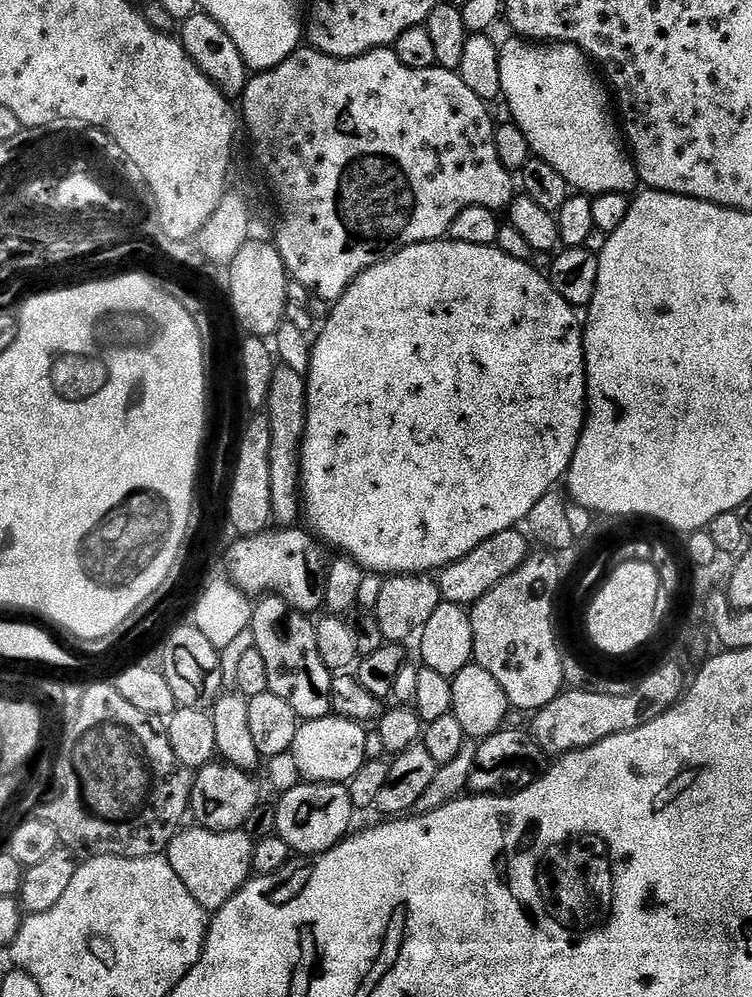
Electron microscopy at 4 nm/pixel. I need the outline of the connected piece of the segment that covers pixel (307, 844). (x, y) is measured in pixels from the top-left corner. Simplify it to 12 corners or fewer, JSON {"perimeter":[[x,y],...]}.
{"perimeter":[[299,782],[274,804],[274,828],[315,858],[349,835],[343,783]]}

